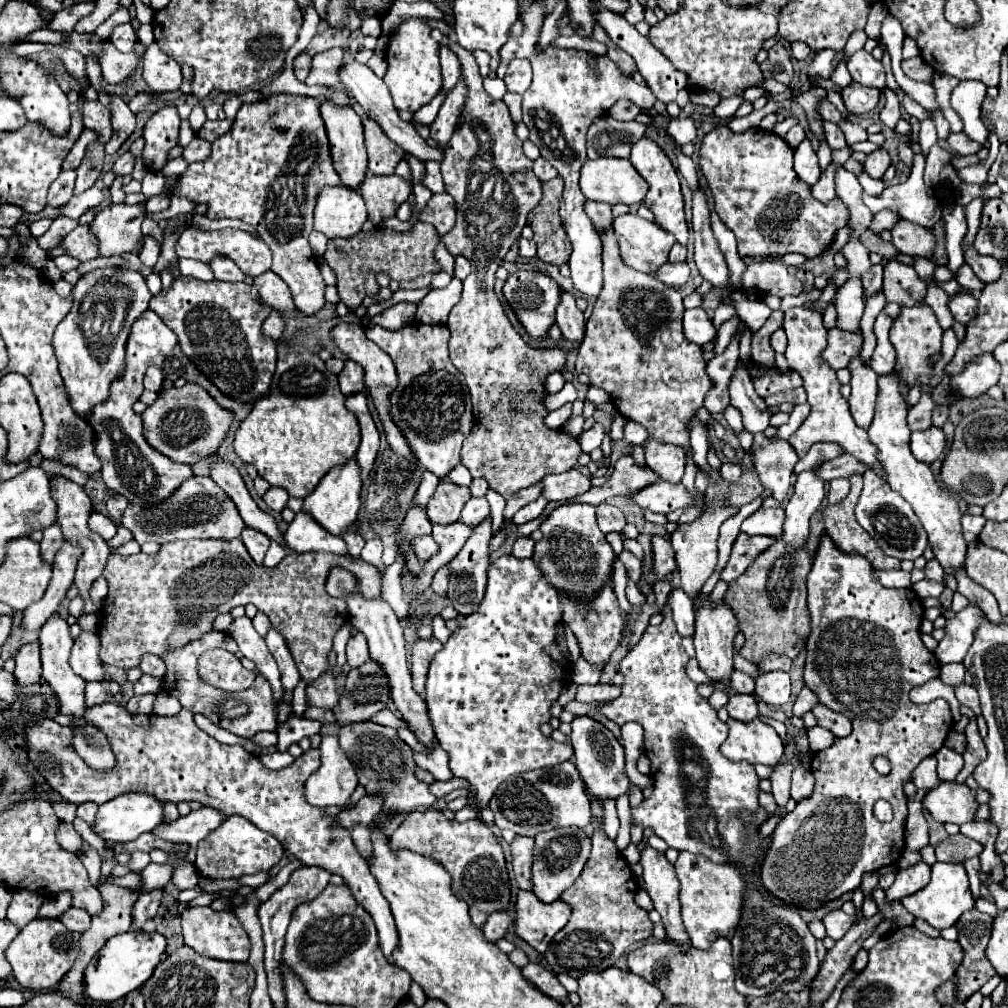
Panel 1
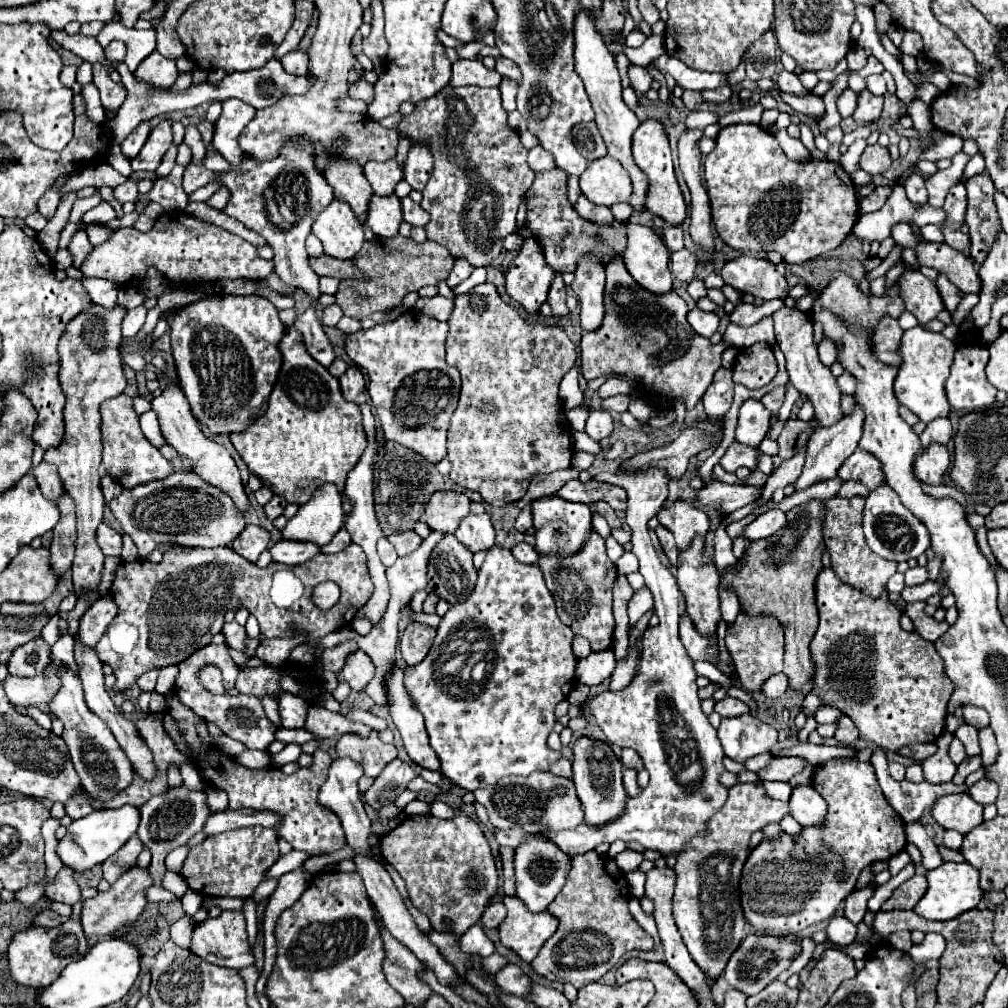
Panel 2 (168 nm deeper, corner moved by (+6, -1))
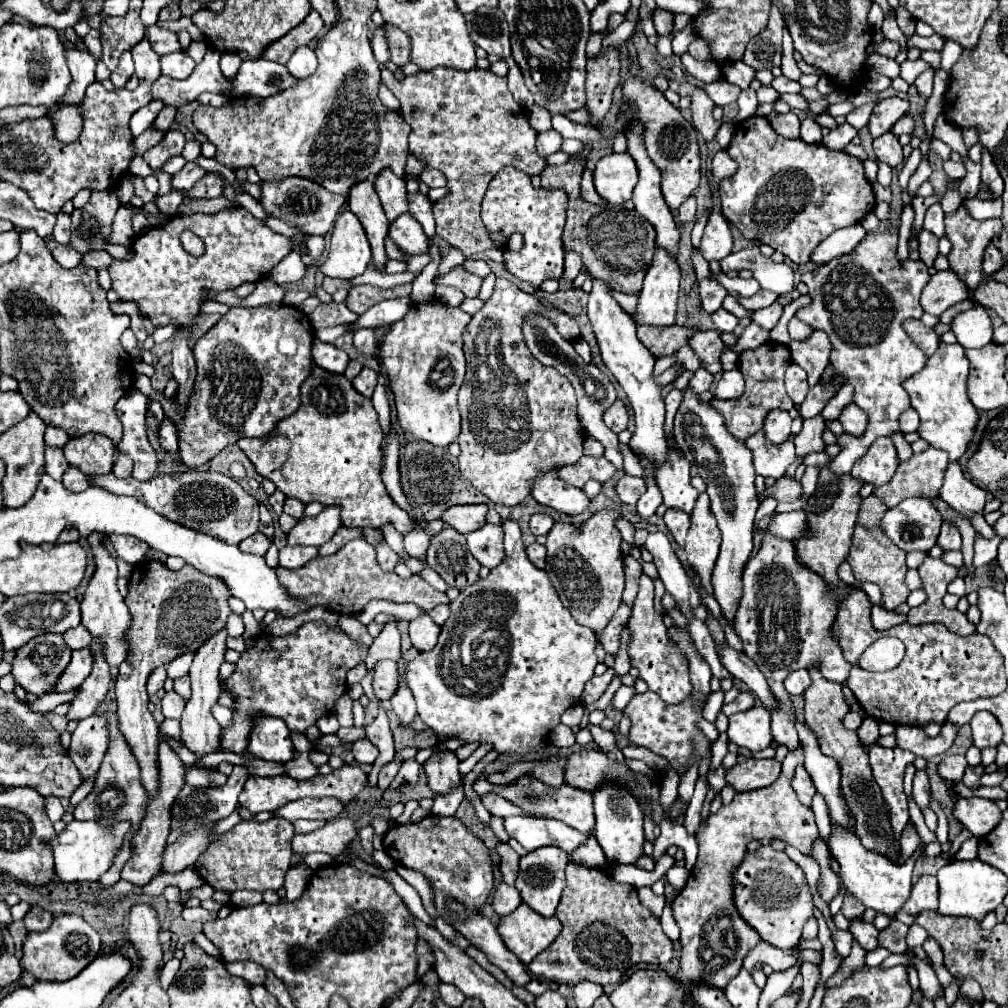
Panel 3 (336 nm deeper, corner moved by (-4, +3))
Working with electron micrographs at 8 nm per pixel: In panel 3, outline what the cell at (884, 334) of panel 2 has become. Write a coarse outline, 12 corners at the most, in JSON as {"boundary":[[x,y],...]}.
{"boundary":[[906,320],[904,330],[932,356],[940,336],[922,324],[922,320]]}

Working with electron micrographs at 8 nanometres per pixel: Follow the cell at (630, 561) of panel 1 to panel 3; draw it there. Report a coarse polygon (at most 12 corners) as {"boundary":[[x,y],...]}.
{"boundary":[[642,574],[628,622],[630,664],[666,704],[692,692],[688,660]]}

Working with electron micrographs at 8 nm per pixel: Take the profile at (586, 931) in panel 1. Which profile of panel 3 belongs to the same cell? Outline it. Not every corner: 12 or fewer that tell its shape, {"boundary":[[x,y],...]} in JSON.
{"boundary":[[566,866],[564,926],[528,964],[574,986],[666,964],[672,942],[636,888]]}

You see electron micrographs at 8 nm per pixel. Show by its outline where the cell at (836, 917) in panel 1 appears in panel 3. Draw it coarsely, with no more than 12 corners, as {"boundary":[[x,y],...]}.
{"boundary":[[852,920],[850,934],[866,952],[878,948],[874,924]]}

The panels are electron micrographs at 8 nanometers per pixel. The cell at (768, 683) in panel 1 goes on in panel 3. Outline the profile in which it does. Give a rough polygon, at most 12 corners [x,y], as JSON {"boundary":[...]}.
{"boundary":[[796,670],[784,680],[788,694],[810,686],[808,670]]}

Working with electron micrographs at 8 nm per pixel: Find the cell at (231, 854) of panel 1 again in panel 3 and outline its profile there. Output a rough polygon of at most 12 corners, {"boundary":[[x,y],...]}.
{"boundary":[[242,820],[198,858],[216,890],[278,890],[294,828]]}

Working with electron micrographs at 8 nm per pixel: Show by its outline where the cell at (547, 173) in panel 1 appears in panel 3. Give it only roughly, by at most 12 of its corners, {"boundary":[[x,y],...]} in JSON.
{"boundary":[[554,130],[540,132],[536,150],[540,156],[558,152],[562,136]]}

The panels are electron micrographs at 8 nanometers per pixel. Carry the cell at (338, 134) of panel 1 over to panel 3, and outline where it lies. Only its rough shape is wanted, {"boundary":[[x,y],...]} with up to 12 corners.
{"boundary":[[372,182],[354,184],[348,206],[362,222],[374,266],[384,272],[390,222]]}

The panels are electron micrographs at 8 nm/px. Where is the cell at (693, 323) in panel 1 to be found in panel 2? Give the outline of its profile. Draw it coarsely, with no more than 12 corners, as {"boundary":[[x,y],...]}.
{"boundary":[[690,310],[686,318],[696,334],[710,338],[718,320],[714,312]]}

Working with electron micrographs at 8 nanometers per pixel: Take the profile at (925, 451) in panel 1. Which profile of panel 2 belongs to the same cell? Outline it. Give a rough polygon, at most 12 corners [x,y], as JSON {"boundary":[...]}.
{"boundary":[[930,444],[916,456],[914,472],[924,484],[942,484],[948,448]]}

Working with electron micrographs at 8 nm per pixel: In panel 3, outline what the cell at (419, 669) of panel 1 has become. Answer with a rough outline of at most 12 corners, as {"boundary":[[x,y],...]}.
{"boundary":[[428,614],[410,620],[410,640],[420,652],[434,648],[440,626]]}

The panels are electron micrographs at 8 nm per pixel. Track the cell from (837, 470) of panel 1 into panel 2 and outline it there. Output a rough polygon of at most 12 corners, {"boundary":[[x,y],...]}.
{"boundary":[[856,448],[840,466],[842,480],[868,490],[884,484],[880,462]]}

